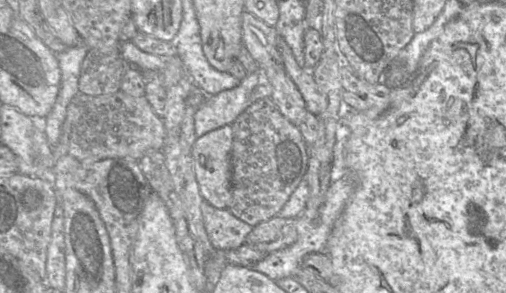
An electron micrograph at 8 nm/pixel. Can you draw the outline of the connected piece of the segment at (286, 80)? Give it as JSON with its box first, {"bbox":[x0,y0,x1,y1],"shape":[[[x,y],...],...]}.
{"bbox":[266,69,307,127],"shape":[[[285,69],[266,70],[266,77],[273,88],[271,99],[281,114],[297,127],[307,111],[304,99]]]}

